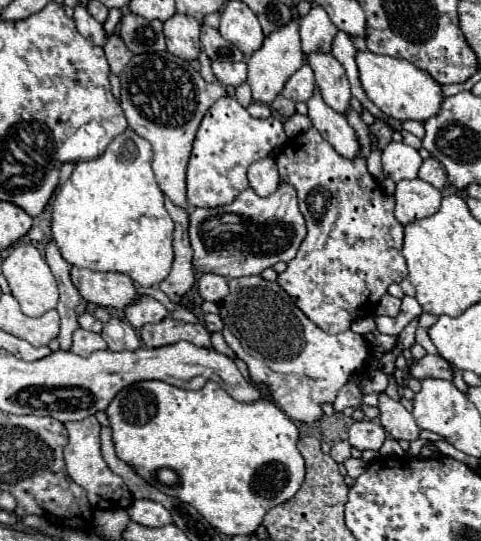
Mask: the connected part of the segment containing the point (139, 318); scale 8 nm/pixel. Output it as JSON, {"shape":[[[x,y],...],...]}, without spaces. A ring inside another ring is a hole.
{"shape":[[[140,296],[136,298],[130,306],[124,308],[126,320],[134,326],[134,328],[142,328],[148,322],[160,322],[168,316],[168,310],[154,300],[152,296]]]}

